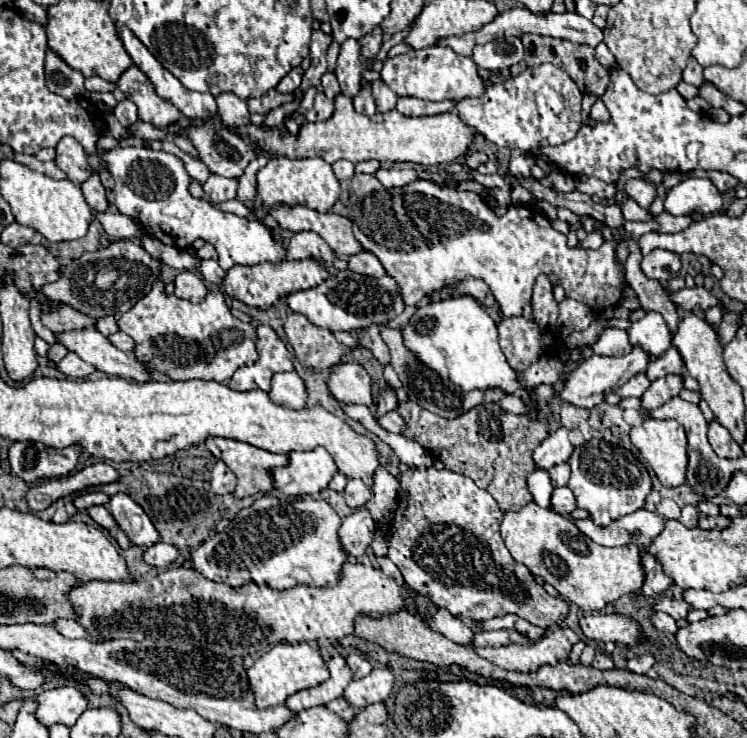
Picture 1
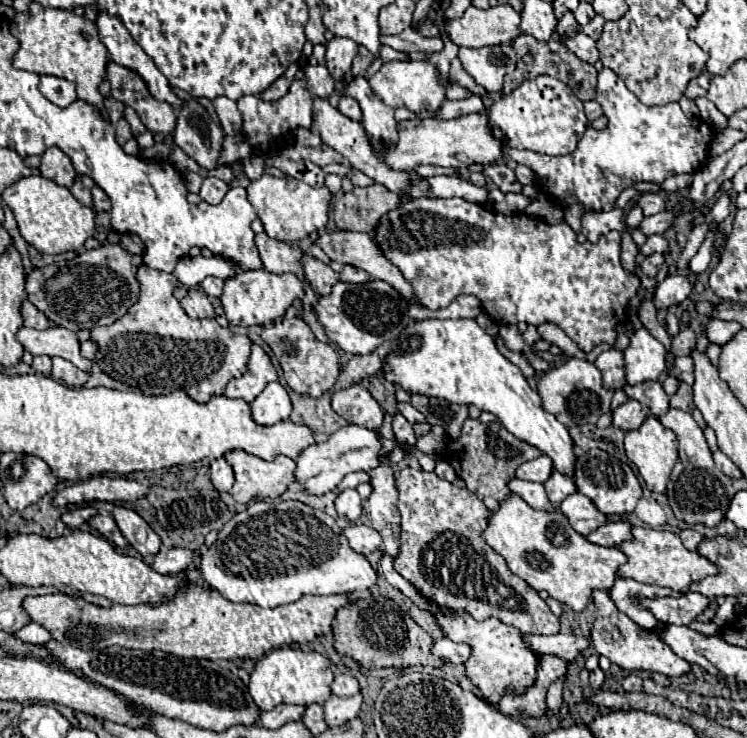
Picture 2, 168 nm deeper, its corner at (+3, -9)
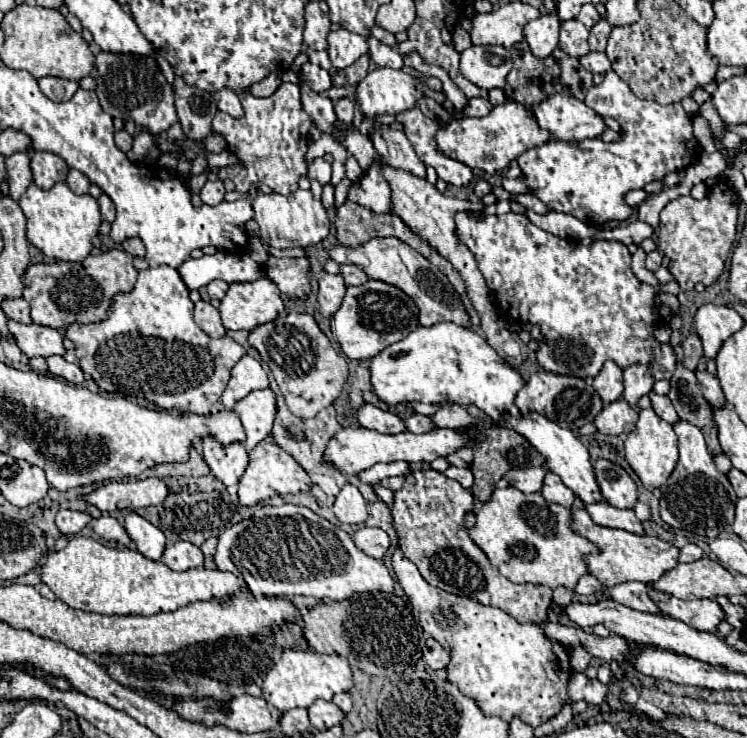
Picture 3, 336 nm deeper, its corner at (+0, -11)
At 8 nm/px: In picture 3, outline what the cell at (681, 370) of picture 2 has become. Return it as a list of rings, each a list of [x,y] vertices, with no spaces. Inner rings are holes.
[[[702,371],[702,373],[696,373],[696,377],[698,377],[698,383],[702,385],[704,397],[706,397],[712,405],[718,405],[718,403],[724,403],[724,401],[726,401],[724,395],[722,395],[720,383],[718,383],[718,379],[716,379],[714,375]]]

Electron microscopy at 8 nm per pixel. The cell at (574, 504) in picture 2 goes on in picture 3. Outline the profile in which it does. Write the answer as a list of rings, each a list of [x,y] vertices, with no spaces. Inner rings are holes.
[[[598,501],[598,503],[584,505],[584,511],[592,517],[592,521],[596,525],[626,529],[626,531],[632,531],[632,533],[644,533],[642,523],[636,519],[636,515],[634,515],[632,509],[622,511],[622,509],[610,507],[606,501]]]

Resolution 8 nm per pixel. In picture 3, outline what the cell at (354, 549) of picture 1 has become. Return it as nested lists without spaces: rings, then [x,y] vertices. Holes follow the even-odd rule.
[[[370,527],[358,529],[358,531],[352,535],[352,541],[354,541],[354,545],[356,545],[362,553],[366,553],[366,555],[370,555],[370,557],[374,557],[374,559],[382,559],[384,553],[386,553],[388,547],[390,547],[388,535],[386,535],[382,529],[370,529]]]

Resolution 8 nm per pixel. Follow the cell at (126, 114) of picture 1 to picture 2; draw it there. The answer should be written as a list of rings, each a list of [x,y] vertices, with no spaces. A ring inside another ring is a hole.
[[[119,119],[119,123],[117,123],[117,135],[115,135],[117,143],[119,143],[119,145],[125,145],[125,141],[129,141],[131,137],[133,137],[133,135],[131,135],[129,123],[127,123],[125,119]]]

